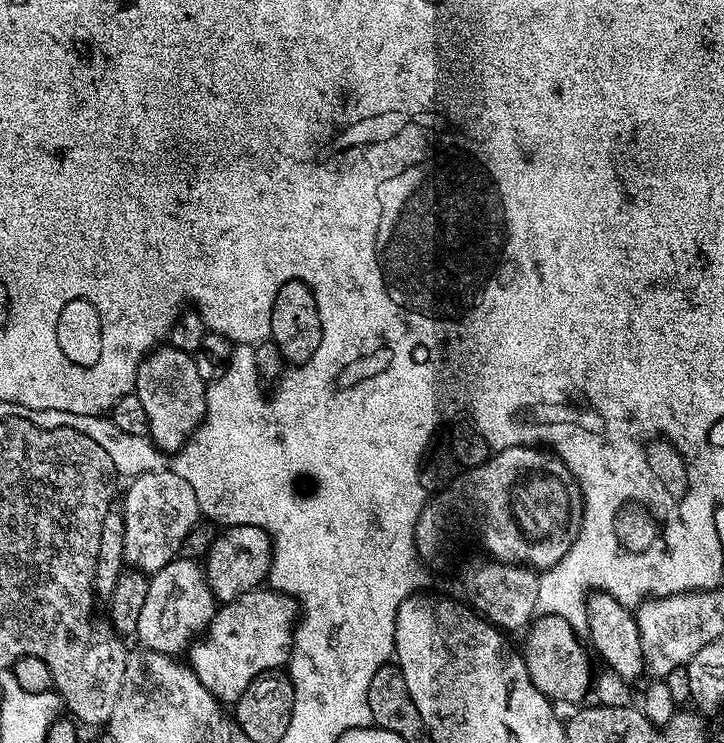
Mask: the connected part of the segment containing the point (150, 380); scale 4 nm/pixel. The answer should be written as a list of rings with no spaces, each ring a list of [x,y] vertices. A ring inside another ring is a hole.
[[[157,346],[144,357],[136,371],[134,395],[142,401],[148,419],[148,436],[165,454],[180,451],[204,421],[206,381],[198,374],[196,356],[171,346]]]

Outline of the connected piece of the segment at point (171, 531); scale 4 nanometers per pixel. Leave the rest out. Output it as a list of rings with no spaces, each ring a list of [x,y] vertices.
[[[161,470],[158,472],[147,472],[135,477],[131,481],[128,493],[124,496],[122,507],[124,510],[124,559],[135,571],[151,574],[162,570],[171,560],[180,556],[180,547],[190,534],[192,527],[201,519],[198,498],[194,498],[194,490],[186,478],[178,474]]]

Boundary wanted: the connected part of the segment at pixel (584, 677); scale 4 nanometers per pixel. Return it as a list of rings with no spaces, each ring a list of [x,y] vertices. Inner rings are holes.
[[[537,615],[527,629],[528,641],[522,647],[522,655],[534,686],[549,700],[580,700],[592,684],[592,664],[588,661],[589,649],[580,645],[576,637],[573,621],[565,616]]]

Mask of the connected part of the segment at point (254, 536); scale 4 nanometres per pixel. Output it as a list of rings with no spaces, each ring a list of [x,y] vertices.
[[[234,524],[225,527],[217,535],[202,567],[212,595],[217,601],[227,602],[261,587],[268,579],[268,571],[272,564],[272,540],[268,537],[268,532],[258,526]]]

